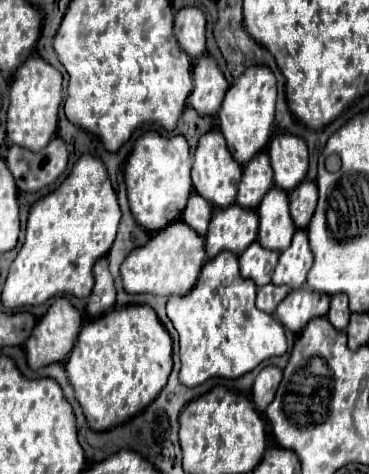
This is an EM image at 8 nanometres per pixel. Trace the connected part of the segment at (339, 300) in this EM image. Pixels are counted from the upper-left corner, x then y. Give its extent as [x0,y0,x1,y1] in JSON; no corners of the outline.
[326,294,350,330]

